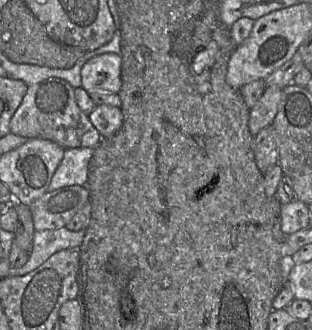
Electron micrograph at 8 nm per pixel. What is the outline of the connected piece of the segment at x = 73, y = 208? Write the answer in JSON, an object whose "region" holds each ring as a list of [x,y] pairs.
{"region":[[[71,185],[47,191],[29,205],[35,230],[65,227],[88,201],[90,193],[87,186]]]}

